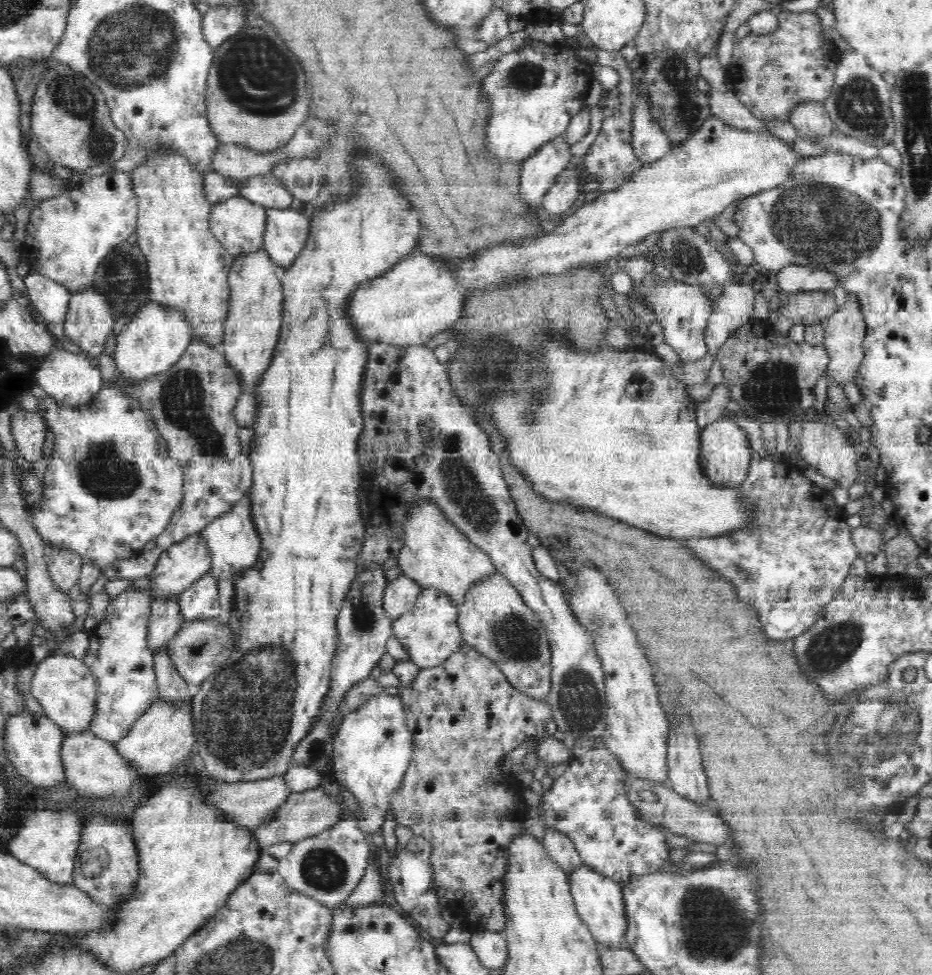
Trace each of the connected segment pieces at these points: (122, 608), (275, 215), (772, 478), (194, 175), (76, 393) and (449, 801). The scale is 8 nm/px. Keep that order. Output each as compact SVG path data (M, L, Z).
M130 582L122 592L109 598L104 619L87 635L90 648L83 661L95 672L100 685L98 712L90 732L115 744L128 736L132 725L159 697L153 667L154 652L148 643L152 599L148 586L136 588Z
M267 208L263 250L276 264L287 268L304 251L311 230L312 219L300 209Z
M758 452L752 454L752 464L747 477L741 483L747 490L749 498L759 508L762 526L754 534L738 532L712 540L690 540L698 556L708 560L714 568L722 570L734 584L740 588L740 596L760 608L764 628L772 638L794 638L803 634L819 619L820 612L836 596L849 577L854 560L859 550L851 539L852 528L846 522L846 510L836 502L830 490L824 490L809 480L784 466L784 462L770 462Z
M164 141L153 144L152 148L146 146L143 159L128 171L139 208L136 245L145 258L144 271L147 274L149 298L160 301L162 304L183 308L194 325L196 340L206 342L208 346L214 343L217 347L216 344L218 344L220 348L223 326L231 303L229 274L238 256L228 252L228 249L210 230L208 217L213 204L204 192L205 173L206 170L192 162L187 154Z
M61 351L41 362L36 368L33 379L49 396L59 400L62 404L78 407L94 402L98 392L105 384L103 371L98 364L84 352L71 353Z
M463 643L463 647L458 652L450 656L446 662L435 667L422 669L418 674L418 680L412 684L411 688L402 688L399 694L403 702L404 711L406 711L406 724L411 732L411 755L409 765L404 771L400 782L396 788L392 790L387 798L387 814L390 814L398 825L410 826L412 834L420 837L432 847L430 856L430 864L432 868L433 881L432 887L438 896L446 898L446 908L448 908L457 921L461 924L466 924L470 928L503 933L507 925L507 891L508 891L508 876L511 872L511 857L513 845L521 837L527 834L524 828L524 822L528 819L528 805L522 796L523 788L514 777L508 778L502 762L508 756L508 752L512 752L520 743L528 736L539 736L539 742L545 737L544 728L548 720L553 718L553 712L544 699L534 698L526 692L516 688L515 685L508 680L508 677L500 667L492 662L489 658L480 654L475 648Z

